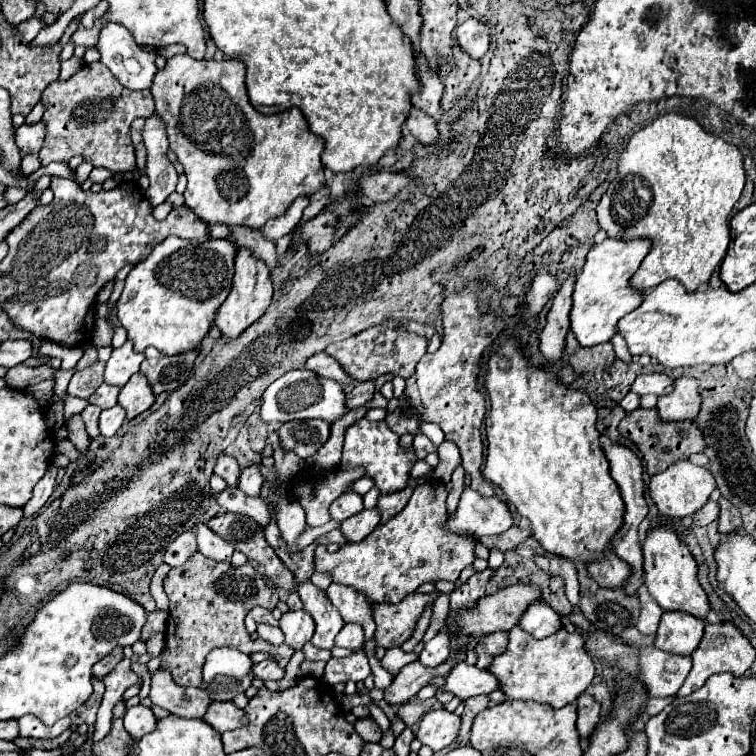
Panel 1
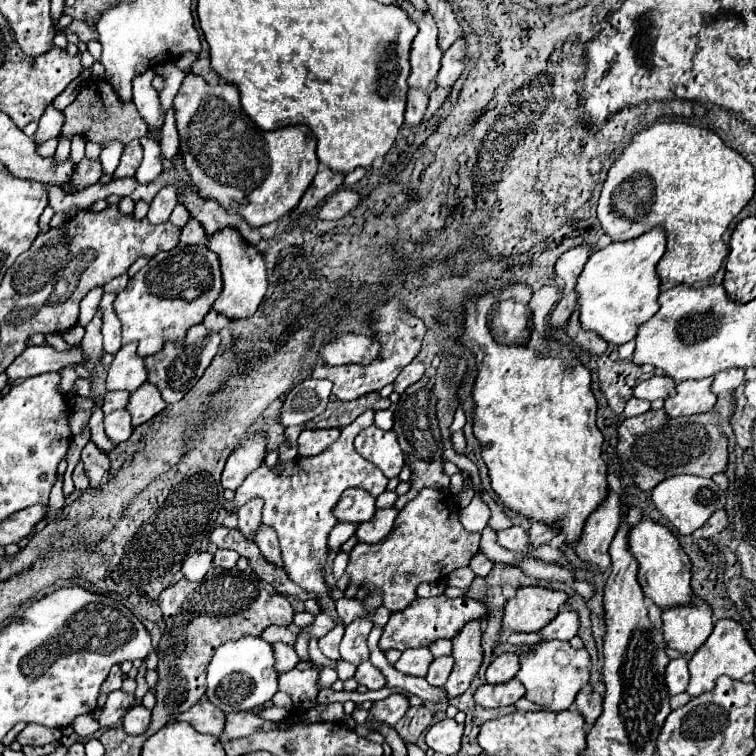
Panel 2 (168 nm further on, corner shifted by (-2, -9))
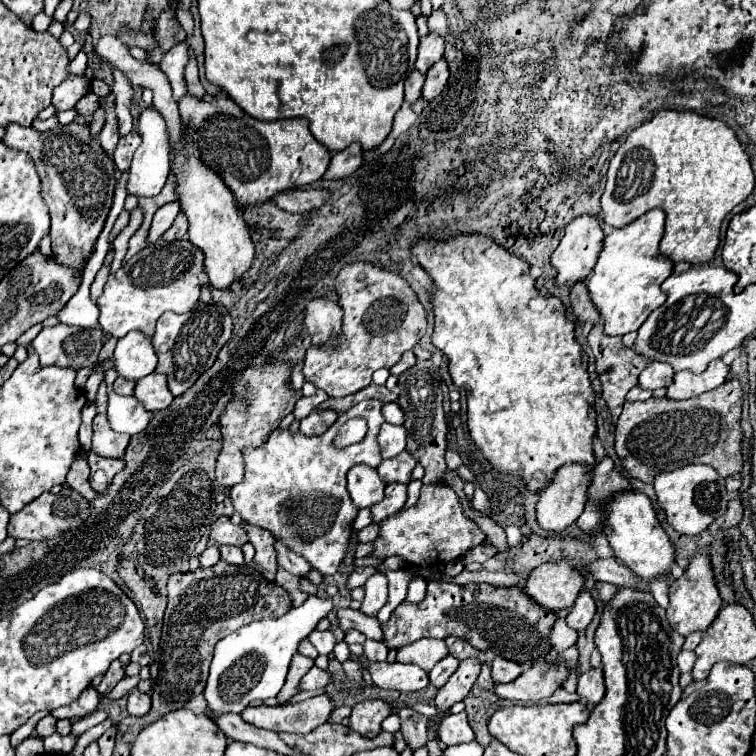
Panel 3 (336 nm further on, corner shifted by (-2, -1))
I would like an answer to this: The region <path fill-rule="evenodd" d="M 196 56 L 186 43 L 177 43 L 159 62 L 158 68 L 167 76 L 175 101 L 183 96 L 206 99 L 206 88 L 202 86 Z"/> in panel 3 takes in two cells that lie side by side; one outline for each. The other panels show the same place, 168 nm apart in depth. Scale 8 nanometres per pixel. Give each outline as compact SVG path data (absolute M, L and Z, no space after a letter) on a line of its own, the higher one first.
M177 43L173 46L159 62L158 68L167 76L169 85L172 88L172 95L175 101L181 101L186 96L186 85L184 85L184 69L188 62L188 45Z
M188 48L188 62L184 69L184 85L186 85L186 95L194 96L196 99L206 99L206 88L202 86L197 67L196 56L191 48Z

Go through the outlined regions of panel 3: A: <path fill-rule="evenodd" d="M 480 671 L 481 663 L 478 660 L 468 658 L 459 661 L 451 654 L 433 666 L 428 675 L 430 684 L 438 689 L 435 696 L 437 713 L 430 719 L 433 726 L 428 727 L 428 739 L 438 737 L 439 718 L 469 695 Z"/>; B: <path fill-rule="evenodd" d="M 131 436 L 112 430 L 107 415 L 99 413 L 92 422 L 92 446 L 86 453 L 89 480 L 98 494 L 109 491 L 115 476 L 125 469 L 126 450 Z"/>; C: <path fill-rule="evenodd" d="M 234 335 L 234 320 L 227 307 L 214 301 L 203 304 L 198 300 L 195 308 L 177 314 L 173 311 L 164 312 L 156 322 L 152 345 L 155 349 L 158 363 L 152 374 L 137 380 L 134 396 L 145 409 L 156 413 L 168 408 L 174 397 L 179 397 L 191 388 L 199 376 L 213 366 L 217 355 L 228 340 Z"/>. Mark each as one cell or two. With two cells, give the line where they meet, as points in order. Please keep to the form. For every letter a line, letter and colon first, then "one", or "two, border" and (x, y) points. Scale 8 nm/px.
A: two, border (460, 661), (455, 671), (438, 689)
B: two, border (89, 451), (93, 451), (100, 456), (123, 459)
C: two, border (153, 371), (164, 375), (167, 387), (174, 396)

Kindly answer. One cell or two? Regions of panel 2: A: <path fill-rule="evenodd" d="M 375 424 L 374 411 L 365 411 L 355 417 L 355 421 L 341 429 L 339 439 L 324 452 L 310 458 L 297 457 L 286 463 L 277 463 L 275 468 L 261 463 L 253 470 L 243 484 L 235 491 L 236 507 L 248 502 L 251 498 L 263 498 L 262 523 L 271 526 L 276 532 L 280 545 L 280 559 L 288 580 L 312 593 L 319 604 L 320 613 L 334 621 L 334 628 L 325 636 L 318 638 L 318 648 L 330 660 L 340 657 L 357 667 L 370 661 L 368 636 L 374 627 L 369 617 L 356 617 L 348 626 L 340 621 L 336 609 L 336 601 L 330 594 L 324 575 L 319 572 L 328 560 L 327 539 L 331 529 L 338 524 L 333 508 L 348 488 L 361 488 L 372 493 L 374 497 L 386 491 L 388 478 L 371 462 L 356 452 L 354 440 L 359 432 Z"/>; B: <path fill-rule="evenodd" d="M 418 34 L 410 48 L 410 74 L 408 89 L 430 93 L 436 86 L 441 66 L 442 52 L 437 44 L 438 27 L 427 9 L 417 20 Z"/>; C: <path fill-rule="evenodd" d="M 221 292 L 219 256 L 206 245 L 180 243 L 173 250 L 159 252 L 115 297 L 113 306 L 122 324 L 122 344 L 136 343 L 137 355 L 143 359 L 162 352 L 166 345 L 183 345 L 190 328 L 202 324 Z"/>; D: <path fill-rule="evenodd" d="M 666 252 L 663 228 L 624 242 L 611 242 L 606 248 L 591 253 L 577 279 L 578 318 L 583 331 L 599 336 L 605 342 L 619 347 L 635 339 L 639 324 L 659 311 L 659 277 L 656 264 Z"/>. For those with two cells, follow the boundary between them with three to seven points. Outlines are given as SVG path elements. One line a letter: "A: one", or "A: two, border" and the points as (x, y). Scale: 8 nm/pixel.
A: two, border (345, 626), (339, 643), (340, 656)
B: one
C: one
D: one

